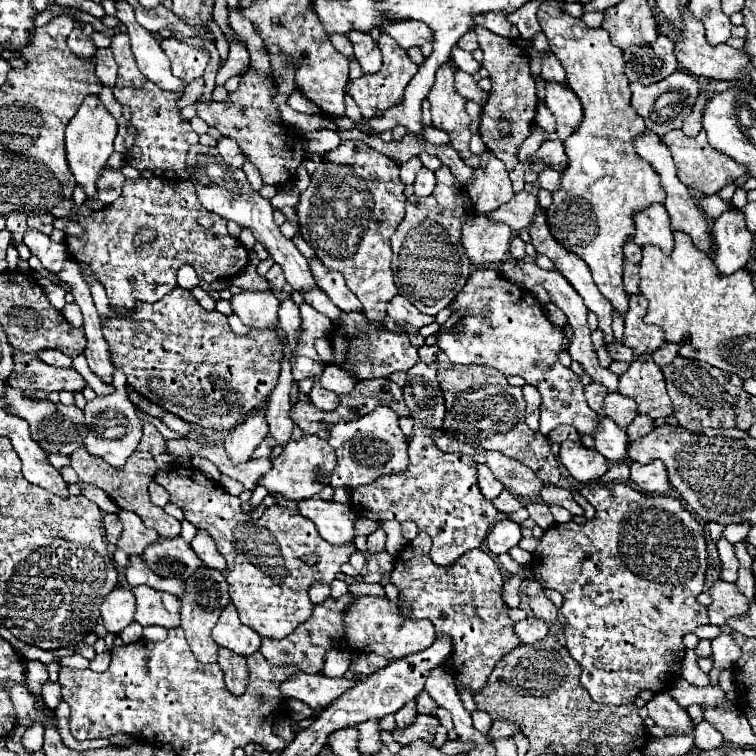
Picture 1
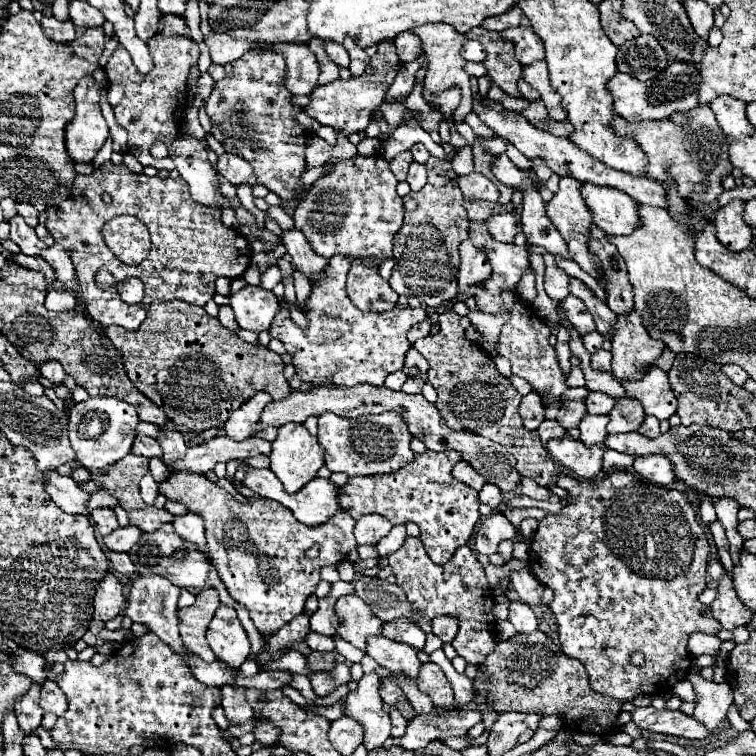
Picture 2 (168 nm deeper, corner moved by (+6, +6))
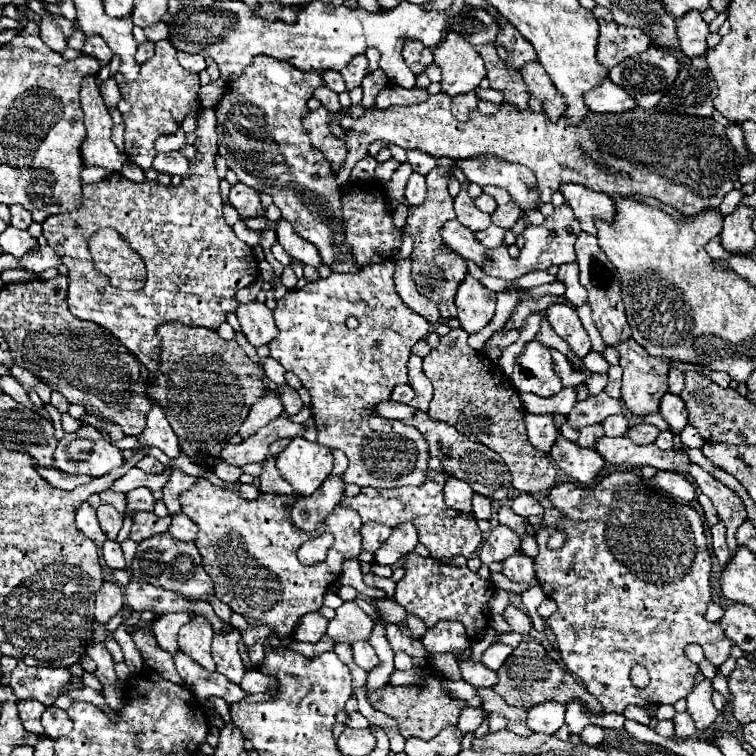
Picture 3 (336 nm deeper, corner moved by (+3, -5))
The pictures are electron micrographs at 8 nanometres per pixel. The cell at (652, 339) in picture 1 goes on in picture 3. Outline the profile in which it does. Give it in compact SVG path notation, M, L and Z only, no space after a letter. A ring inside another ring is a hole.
M633 338L613 346L619 352L619 366L623 368L623 386L621 398L633 414L645 416L649 412L657 412L661 396L667 392L667 372L669 372L669 358L653 358L641 348Z

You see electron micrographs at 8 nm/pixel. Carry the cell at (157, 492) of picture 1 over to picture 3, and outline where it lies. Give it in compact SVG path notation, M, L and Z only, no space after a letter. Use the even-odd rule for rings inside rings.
M135 488L127 494L127 510L145 510L145 512L153 512L155 506L155 498L151 494L149 488Z

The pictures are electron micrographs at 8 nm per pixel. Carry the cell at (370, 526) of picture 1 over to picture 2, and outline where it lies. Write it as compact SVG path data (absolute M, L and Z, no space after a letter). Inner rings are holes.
M174 473L170 475L164 483L160 483L160 493L164 493L168 499L182 501L188 511L198 513L204 519L206 527L206 555L210 563L216 567L220 579L224 581L228 593L250 611L250 617L260 633L276 633L282 629L286 623L290 623L296 615L304 611L306 599L316 591L316 585L320 581L320 569L324 565L336 565L348 553L356 547L354 539L354 525L356 521L348 515L342 513L342 509L326 523L316 525L316 527L306 527L294 519L294 515L278 505L276 501L256 497L256 503L240 503L232 497L232 493L224 491L216 483L208 481L204 475L196 473ZM314 543L320 545L320 553L316 559L306 557L306 549L310 549Z

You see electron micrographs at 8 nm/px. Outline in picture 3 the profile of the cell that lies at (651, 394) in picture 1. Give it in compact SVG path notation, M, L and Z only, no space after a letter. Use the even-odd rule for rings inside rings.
M665 394L661 398L661 408L659 414L663 416L663 420L669 424L669 428L679 434L685 426L687 426L687 408L683 404L683 400L675 394Z

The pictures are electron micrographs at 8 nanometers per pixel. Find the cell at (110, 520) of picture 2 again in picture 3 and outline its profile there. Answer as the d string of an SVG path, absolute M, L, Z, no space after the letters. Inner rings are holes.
M101 504L97 508L97 520L101 524L101 530L107 534L109 540L115 540L117 538L117 532L123 524L123 514L119 514L113 506L109 504Z

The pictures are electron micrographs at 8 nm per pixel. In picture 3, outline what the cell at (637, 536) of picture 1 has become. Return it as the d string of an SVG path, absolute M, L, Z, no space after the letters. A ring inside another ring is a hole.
M613 472L595 486L565 482L549 492L549 500L567 520L555 524L561 528L543 526L537 530L539 554L535 556L535 574L545 596L557 602L557 612L547 618L547 626L557 636L567 670L585 684L605 712L623 714L629 704L675 704L679 698L685 698L693 690L697 674L697 664L683 652L685 646L701 644L705 658L717 668L729 658L733 646L733 640L723 634L717 622L703 618L711 602L711 556L699 514L691 506L669 502L665 494L653 490L635 472ZM551 528L565 534L565 544L559 550L547 548ZM635 662L649 670L651 684L645 688L633 686L629 678Z

